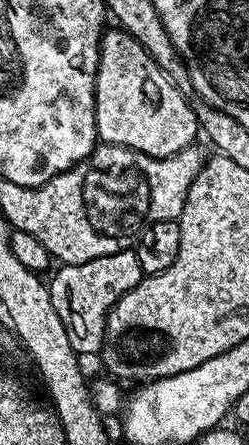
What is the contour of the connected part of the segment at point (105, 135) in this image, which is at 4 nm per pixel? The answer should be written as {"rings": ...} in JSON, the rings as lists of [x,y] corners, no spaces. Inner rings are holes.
{"rings":[[[112,27],[100,38],[96,72],[96,136],[105,145],[121,145],[151,157],[169,157],[198,137],[196,110],[129,33]]]}

